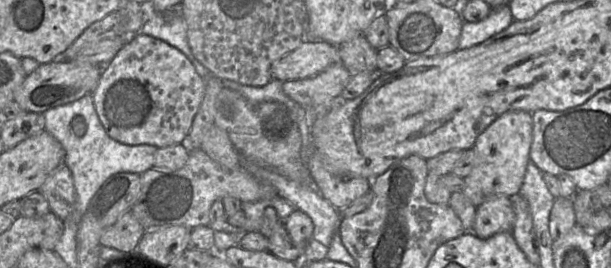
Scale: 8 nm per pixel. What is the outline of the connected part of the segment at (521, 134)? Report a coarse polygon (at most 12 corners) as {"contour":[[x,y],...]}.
{"contour":[[508,111],[476,139],[462,194],[476,207],[518,194],[532,114]]}

